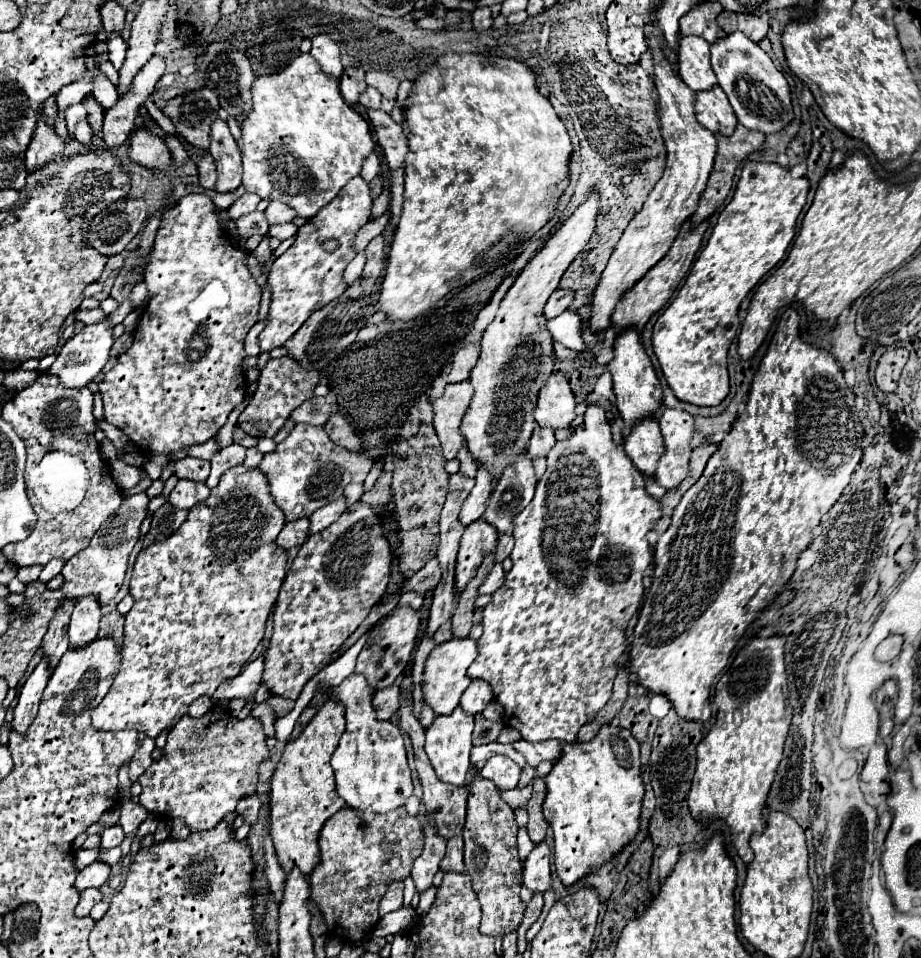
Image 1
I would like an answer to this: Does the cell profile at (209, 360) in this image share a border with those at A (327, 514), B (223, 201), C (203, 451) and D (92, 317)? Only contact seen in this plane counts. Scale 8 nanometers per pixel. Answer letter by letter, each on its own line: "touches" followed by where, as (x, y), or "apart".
A: apart
B: touches (214, 205)
C: touches (200, 443)
D: apart

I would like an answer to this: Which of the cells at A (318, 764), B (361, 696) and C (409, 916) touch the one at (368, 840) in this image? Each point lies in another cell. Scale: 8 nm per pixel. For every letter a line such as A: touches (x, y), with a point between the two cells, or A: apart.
A: touches (318, 840)
B: touches (373, 810)
C: touches (375, 925)

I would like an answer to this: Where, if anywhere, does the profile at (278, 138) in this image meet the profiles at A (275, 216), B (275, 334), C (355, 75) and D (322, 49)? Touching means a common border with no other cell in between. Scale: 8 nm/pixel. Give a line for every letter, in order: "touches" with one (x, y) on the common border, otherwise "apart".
A: touches (287, 205)
B: touches (333, 198)
C: touches (342, 95)
D: touches (321, 68)

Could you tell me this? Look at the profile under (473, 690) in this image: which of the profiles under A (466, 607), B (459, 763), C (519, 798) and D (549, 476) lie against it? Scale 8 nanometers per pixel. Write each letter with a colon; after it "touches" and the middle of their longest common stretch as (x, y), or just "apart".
A: apart
B: touches (464, 711)
C: apart
D: touches (487, 683)

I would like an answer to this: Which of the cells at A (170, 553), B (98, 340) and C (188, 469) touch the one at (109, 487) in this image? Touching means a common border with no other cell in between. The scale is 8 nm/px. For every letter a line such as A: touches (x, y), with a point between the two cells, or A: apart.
A: apart
B: touches (62, 381)
C: apart

